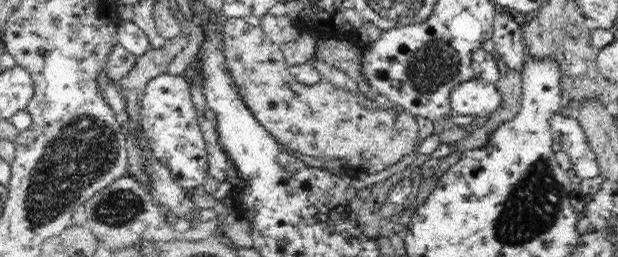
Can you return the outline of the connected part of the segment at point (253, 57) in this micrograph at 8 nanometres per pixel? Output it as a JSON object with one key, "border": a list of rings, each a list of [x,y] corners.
{"border":[[[223,18],[214,28],[215,38],[220,42],[223,64],[220,70],[227,73],[231,85],[237,89],[239,97],[251,114],[263,125],[263,128],[273,141],[282,147],[287,146],[306,155],[331,155],[350,158],[351,171],[366,169],[369,174],[385,170],[399,162],[403,156],[413,151],[413,146],[419,142],[419,127],[414,115],[403,111],[398,114],[392,110],[379,107],[371,97],[350,93],[341,89],[341,85],[332,85],[324,80],[313,86],[301,84],[291,74],[290,66],[285,62],[282,46],[275,44],[261,28],[247,28],[247,22],[239,22],[239,18]]]}

